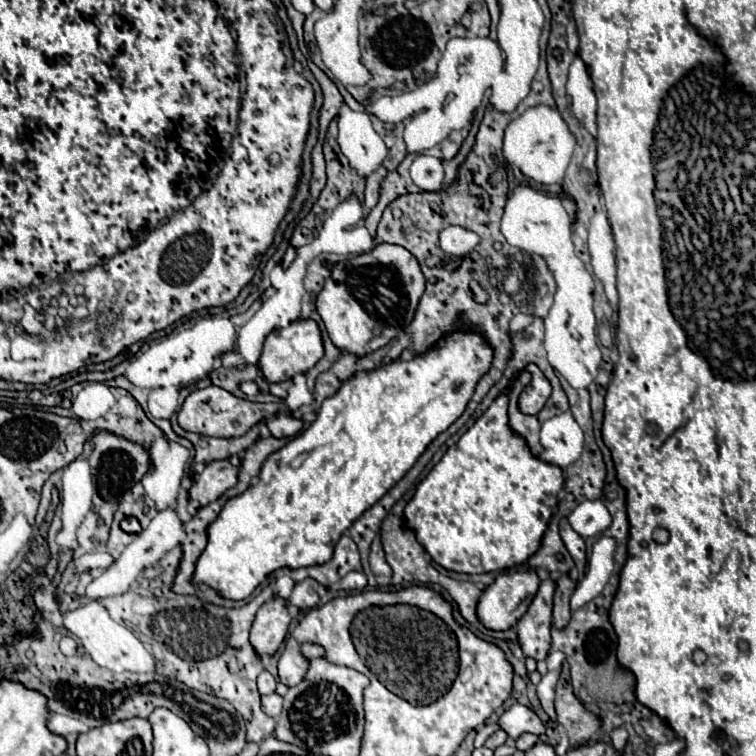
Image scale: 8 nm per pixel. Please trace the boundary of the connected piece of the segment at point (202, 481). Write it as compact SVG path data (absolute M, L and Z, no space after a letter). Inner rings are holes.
M212 461L194 479L190 487L190 499L208 505L222 497L230 487L236 485L238 469L230 461Z

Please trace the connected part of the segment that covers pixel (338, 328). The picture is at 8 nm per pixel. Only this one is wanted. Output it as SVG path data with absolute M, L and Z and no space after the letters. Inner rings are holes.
M376 245L370 253L336 263L330 279L316 297L316 311L322 317L328 337L342 353L366 357L388 345L414 319L426 279L412 253L400 245Z

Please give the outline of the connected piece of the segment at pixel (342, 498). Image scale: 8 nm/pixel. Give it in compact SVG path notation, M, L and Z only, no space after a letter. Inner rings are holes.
M464 331L446 335L424 355L398 359L368 373L356 373L342 383L338 393L322 403L318 419L264 461L260 481L226 501L220 515L206 529L208 543L196 561L192 583L204 583L224 599L242 601L278 569L300 569L330 561L336 541L356 517L380 501L380 497L408 473L424 449L464 413L490 361L490 345L480 335Z

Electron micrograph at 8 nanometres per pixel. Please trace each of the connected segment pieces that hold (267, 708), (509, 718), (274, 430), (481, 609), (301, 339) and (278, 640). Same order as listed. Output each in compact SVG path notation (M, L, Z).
M276 693L262 697L262 711L270 717L278 717L282 711L282 697Z
M514 703L510 709L506 709L502 715L500 715L500 727L508 733L510 739L516 741L516 737L524 735L524 733L534 733L534 735L542 735L546 733L542 721L538 719L538 715L526 707L526 705L520 705L520 703Z
M276 415L272 419L266 421L272 437L282 439L282 437L294 437L300 429L302 429L302 421L294 419L294 417L284 417L284 415Z
M530 571L498 575L496 581L484 589L478 601L478 621L490 631L512 629L532 603L538 583L538 577Z
M298 319L290 323L286 329L276 329L266 337L264 351L260 355L258 365L268 383L280 383L280 381L292 379L298 373L306 373L322 359L322 355L324 355L324 347L322 347L322 337L316 321Z
M274 597L258 609L250 631L252 649L256 649L258 657L274 655L280 649L288 631L288 623L290 617L284 599Z

